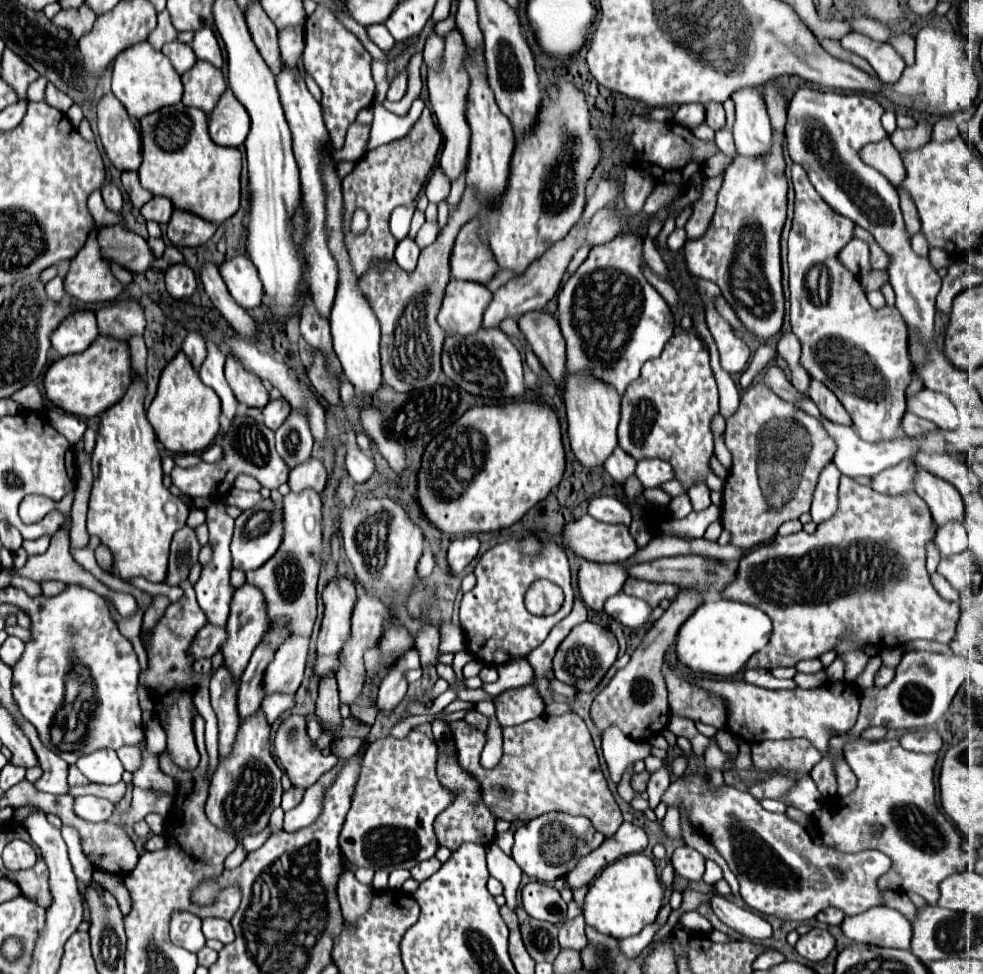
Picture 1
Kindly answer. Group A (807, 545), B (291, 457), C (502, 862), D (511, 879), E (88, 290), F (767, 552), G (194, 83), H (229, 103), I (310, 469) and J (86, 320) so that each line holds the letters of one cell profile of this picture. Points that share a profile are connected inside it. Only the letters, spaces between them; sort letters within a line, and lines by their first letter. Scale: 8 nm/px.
A F
B
C D
E
G
H
I
J

